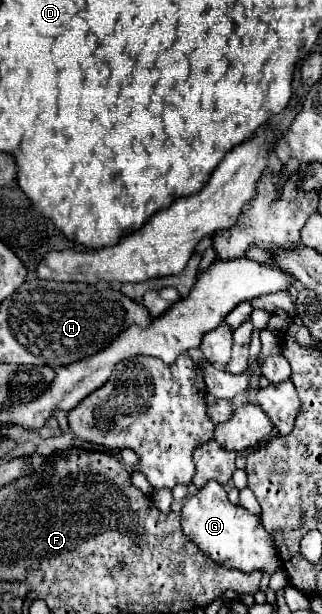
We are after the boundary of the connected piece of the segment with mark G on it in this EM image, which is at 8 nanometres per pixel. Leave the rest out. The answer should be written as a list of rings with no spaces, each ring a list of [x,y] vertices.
[[[216,480],[204,484],[202,490],[188,496],[182,506],[182,534],[190,538],[202,552],[206,552],[218,564],[226,568],[238,568],[240,572],[268,572],[274,574],[280,570],[280,558],[274,546],[274,540],[264,530],[258,516],[244,510],[240,504],[232,504],[226,496],[226,490]]]

